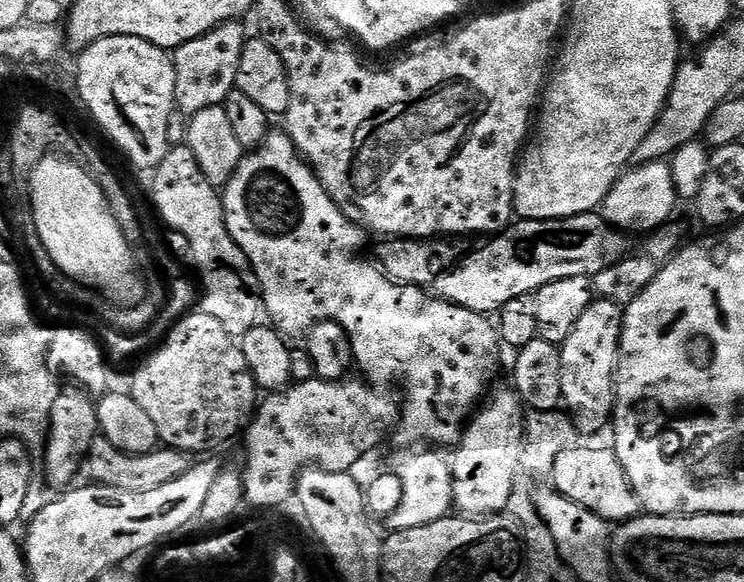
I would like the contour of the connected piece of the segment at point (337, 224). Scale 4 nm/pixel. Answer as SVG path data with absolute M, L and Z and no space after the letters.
M276 130L269 131L259 146L251 149L251 151L241 158L238 170L234 170L234 174L222 189L222 199L224 201L224 221L234 238L234 242L246 254L246 258L252 263L252 268L256 272L256 277L260 283L262 308L266 313L267 319L270 321L271 327L288 338L291 338L291 336L303 337L318 322L336 320L342 326L342 330L346 330L346 334L350 338L355 367L357 369L361 368L365 372L363 375L373 385L396 386L392 384L404 384L400 422L394 429L394 437L396 436L397 442L408 444L404 446L435 446L440 450L448 450L459 444L461 436L466 431L466 425L470 417L477 411L481 401L485 399L486 393L489 391L488 383L495 378L496 367L500 364L502 341L497 325L493 321L491 324L488 321L491 319L485 313L466 310L462 306L439 299L435 295L429 294L419 284L400 284L397 280L390 279L384 273L384 269L373 263L371 259L369 259L370 261L359 260L356 255L364 248L365 229L361 228L355 220L350 219L334 203L330 194L324 189L322 182L316 176L316 173L308 165L307 160L300 155L300 151L294 146L294 142L290 139L288 133L283 130L277 130L277 132Z

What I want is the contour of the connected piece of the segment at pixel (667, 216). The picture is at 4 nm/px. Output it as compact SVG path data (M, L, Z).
M667 163L638 164L629 167L606 194L602 205L602 215L614 228L625 233L647 234L673 219L672 211L678 205L672 169Z

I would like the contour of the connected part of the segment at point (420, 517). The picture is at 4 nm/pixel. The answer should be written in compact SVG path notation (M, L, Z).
M408 450L400 460L398 475L402 482L402 503L386 518L392 532L414 530L430 522L438 522L453 511L454 482L452 461L440 450Z

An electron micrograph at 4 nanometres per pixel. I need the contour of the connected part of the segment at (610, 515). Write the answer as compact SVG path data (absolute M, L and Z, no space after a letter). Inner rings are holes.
M611 447L564 448L554 458L550 479L551 487L560 495L578 502L578 506L586 506L586 510L598 514L605 522L623 522L641 515L642 509L626 478L626 470Z

